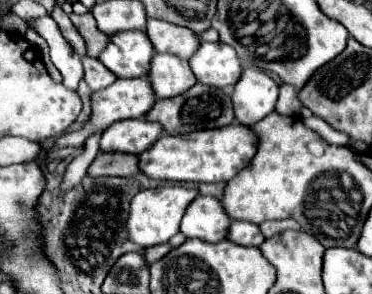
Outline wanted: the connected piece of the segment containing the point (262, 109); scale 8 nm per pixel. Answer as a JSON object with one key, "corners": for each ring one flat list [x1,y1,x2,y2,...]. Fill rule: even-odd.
{"corners":[[243,69,233,89,233,111,239,123,253,125,275,109,279,85,259,69]]}

